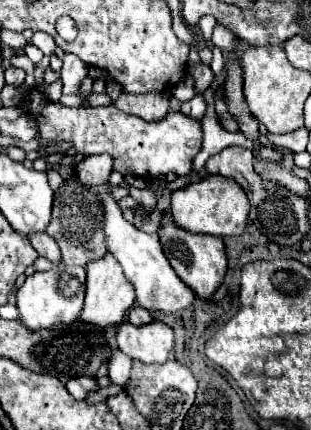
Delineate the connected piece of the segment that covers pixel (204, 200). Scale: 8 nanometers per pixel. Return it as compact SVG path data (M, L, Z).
M206 175L184 189L172 193L172 219L178 227L190 233L206 233L206 235L242 235L248 223L248 197L240 183L222 175Z

